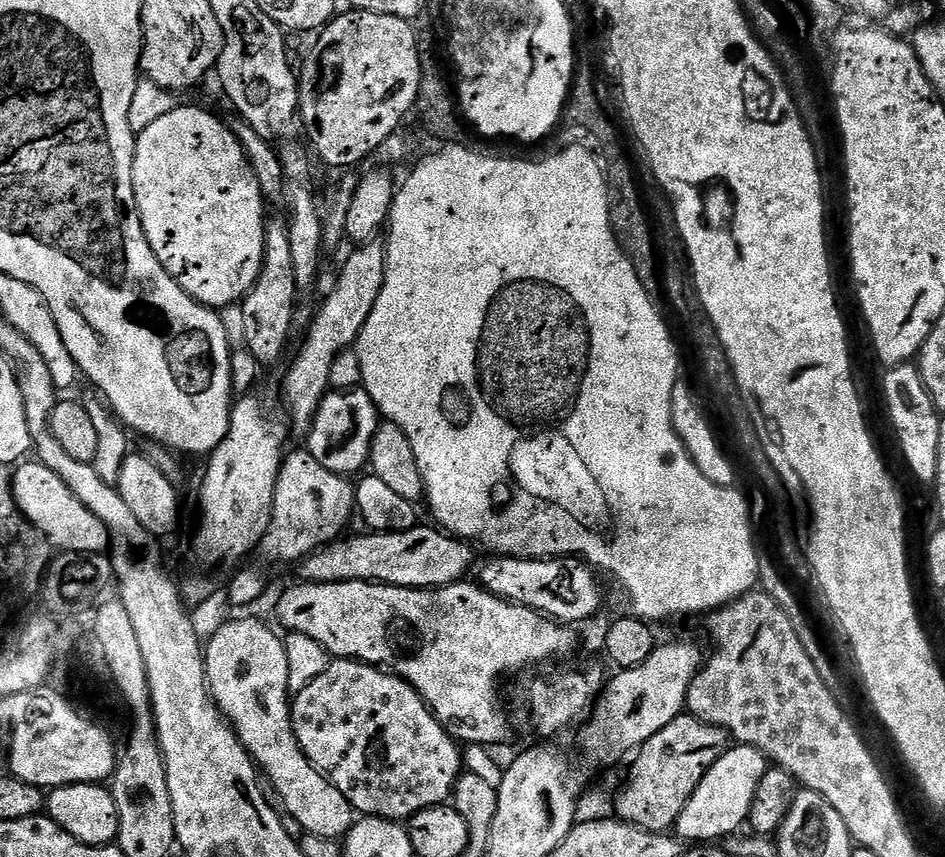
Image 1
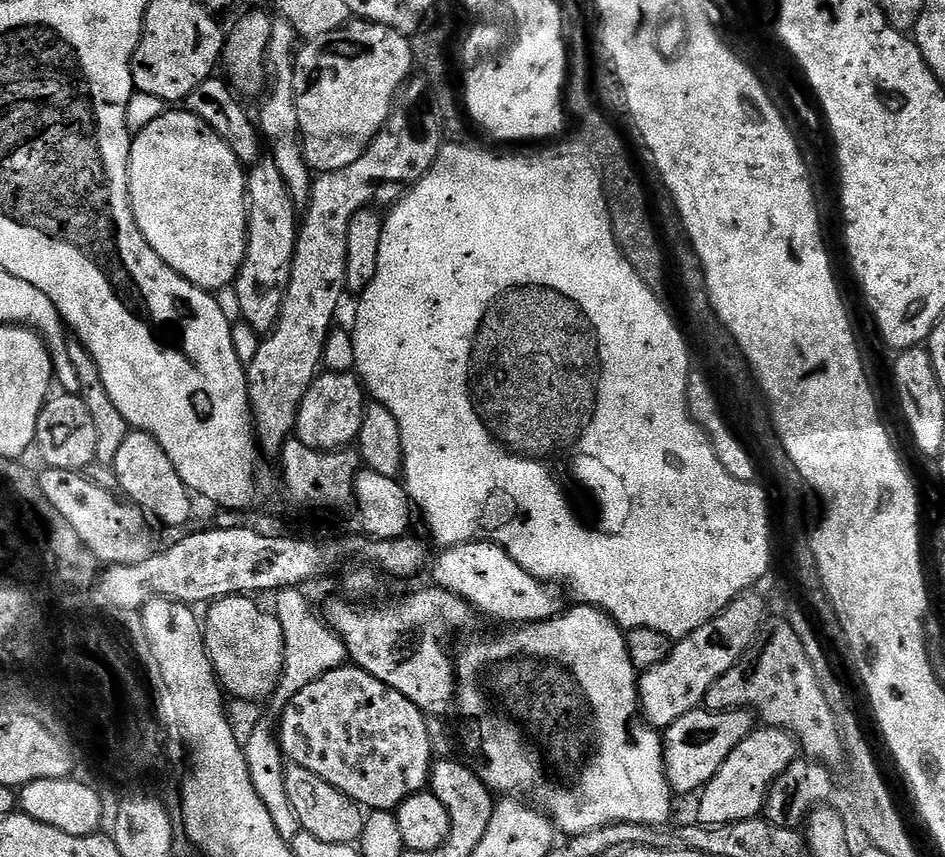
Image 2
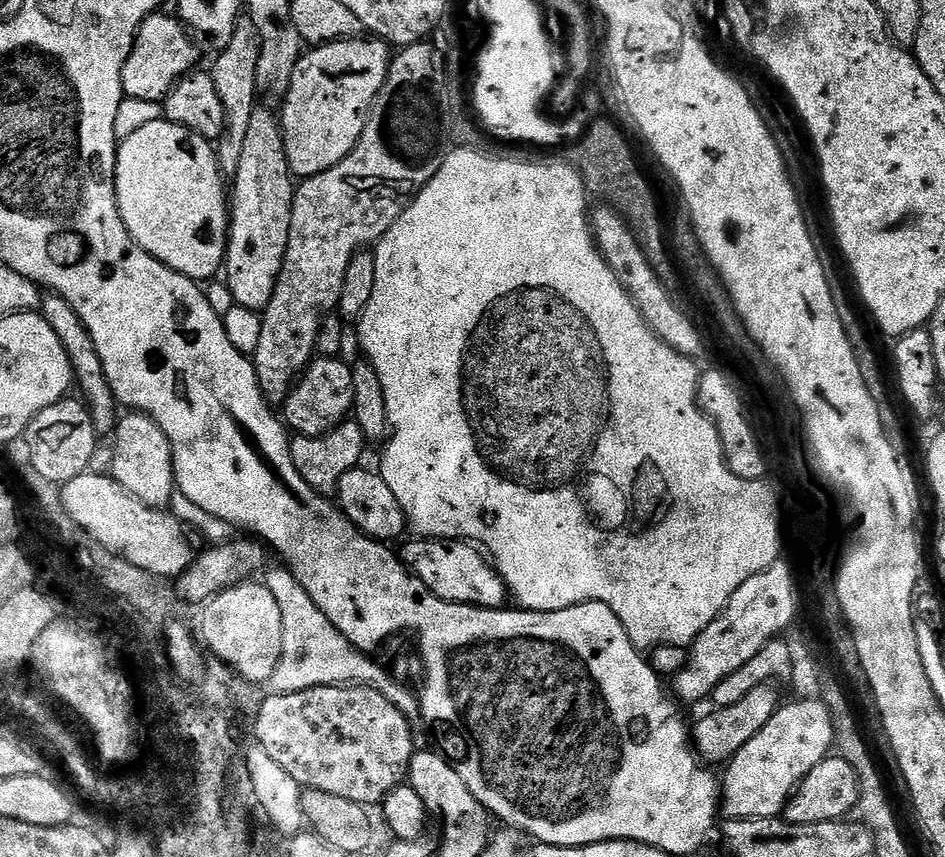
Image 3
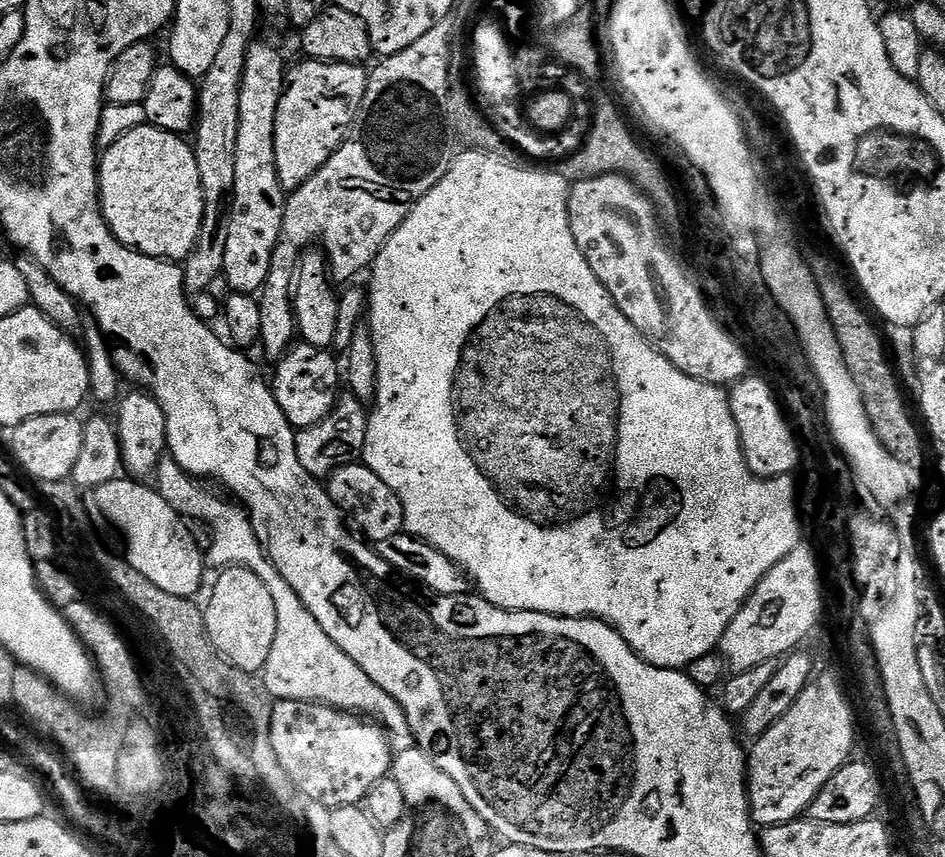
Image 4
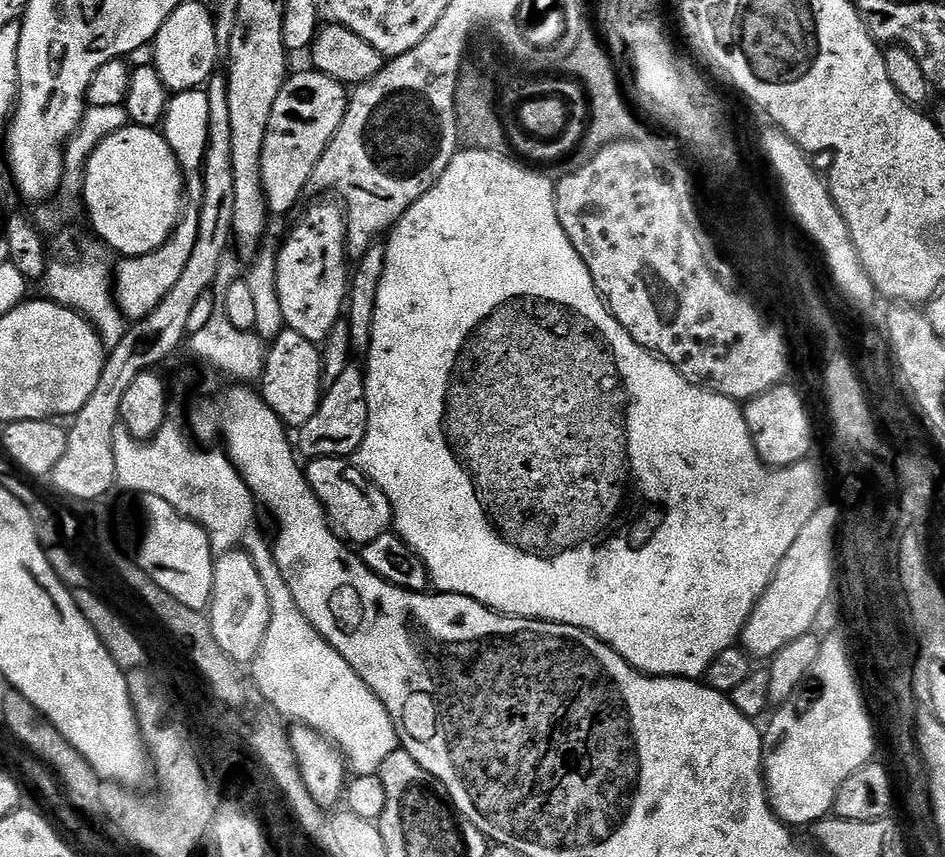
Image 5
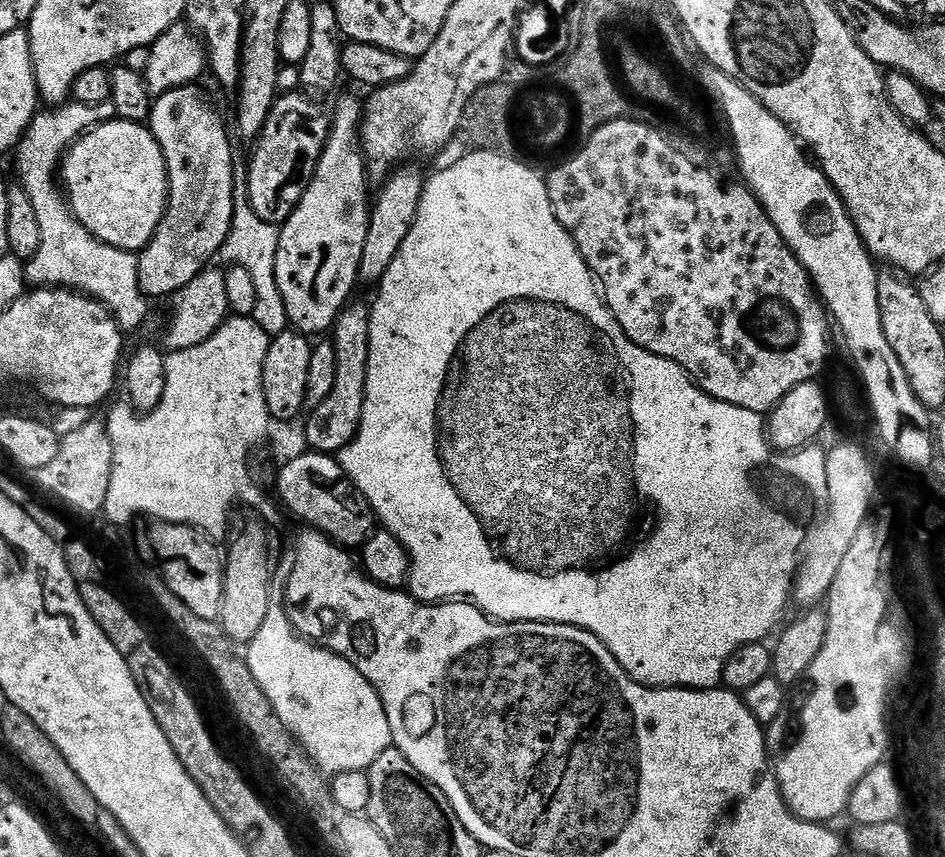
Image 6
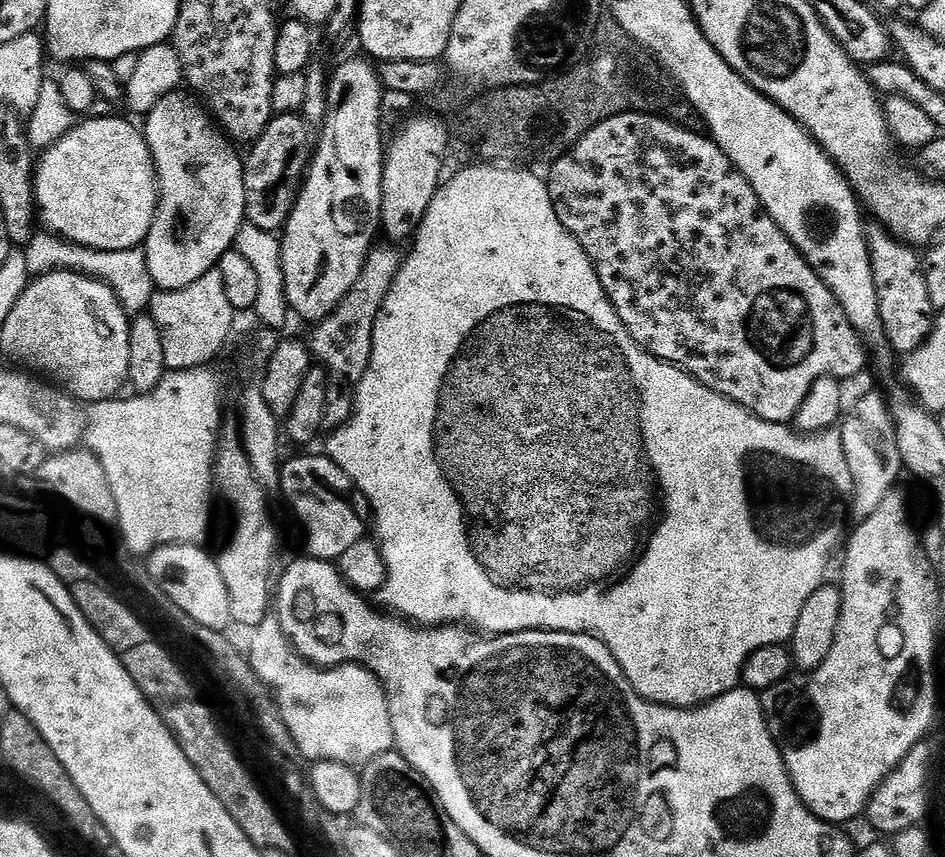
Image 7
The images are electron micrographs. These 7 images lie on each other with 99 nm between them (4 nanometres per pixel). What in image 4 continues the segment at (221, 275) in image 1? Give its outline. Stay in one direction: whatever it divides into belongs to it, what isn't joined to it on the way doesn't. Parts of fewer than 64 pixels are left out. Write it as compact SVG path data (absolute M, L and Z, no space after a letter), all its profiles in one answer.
M151 126L135 128L130 130L130 134L126 134L122 138L118 138L118 142L114 142L109 148L103 149L102 155L98 160L98 171L100 173L100 208L104 211L104 221L108 224L108 228L120 243L128 248L135 248L137 252L143 256L156 256L159 260L169 262L183 262L188 259L188 255L194 250L198 234L202 230L202 218L204 217L204 195L202 194L202 178L198 172L198 158L196 157L195 147L191 143L188 144L183 135L175 132L167 132L166 130L158 130Z

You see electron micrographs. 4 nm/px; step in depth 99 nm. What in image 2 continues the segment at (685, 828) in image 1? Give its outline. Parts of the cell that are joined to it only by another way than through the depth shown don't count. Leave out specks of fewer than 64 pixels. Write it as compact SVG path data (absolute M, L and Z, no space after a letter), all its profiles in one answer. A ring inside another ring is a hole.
M761 727L753 730L722 762L718 774L704 785L699 793L699 823L705 826L755 820L763 813L764 801L768 799L768 791L790 766L798 759L798 745L792 739L791 732L783 728ZM761 731L761 732L760 732Z

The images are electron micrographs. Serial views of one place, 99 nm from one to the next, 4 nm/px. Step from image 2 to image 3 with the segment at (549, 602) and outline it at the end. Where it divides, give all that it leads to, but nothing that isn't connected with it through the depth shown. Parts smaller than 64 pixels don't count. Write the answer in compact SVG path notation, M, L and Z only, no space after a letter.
M412 538L412 541L405 546L404 549L399 549L398 552L400 561L408 567L409 572L413 572L422 582L426 582L426 586L438 598L442 598L446 602L454 602L455 604L469 604L470 606L478 606L479 608L504 608L507 605L507 600L510 600L508 587L504 584L504 579L500 577L500 573L496 571L496 565L491 559L475 543L465 542L462 540L429 540L427 538Z

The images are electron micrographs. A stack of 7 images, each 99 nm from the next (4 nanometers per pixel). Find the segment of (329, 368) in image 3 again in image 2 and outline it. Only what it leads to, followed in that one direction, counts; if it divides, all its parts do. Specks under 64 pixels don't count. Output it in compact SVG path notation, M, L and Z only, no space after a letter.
M325 371L317 375L302 398L296 415L295 439L301 440L306 446L325 451L347 449L357 443L365 407L366 389L352 372Z

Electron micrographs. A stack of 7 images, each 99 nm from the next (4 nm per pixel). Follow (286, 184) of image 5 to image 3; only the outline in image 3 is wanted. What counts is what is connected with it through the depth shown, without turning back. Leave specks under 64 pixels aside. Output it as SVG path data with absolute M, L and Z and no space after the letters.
M339 43L322 44L305 51L287 77L288 93L284 96L284 105L278 108L280 133L284 136L286 162L293 177L307 178L317 176L342 162L350 150L362 138L366 126L368 111L372 109L374 98L382 90L388 77L389 57L379 56L376 52L359 52L352 48L343 52Z

